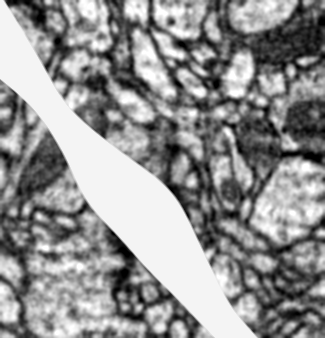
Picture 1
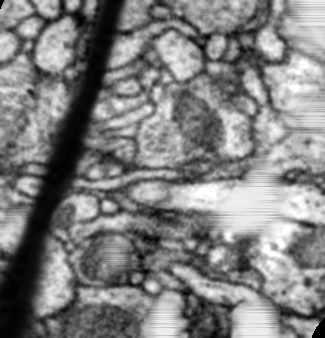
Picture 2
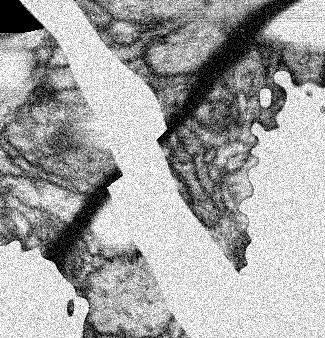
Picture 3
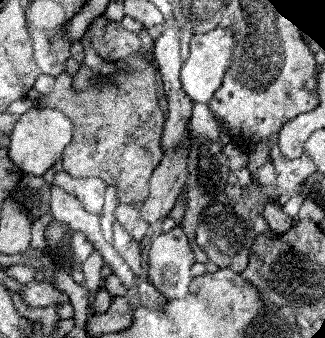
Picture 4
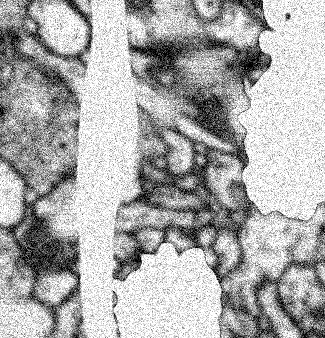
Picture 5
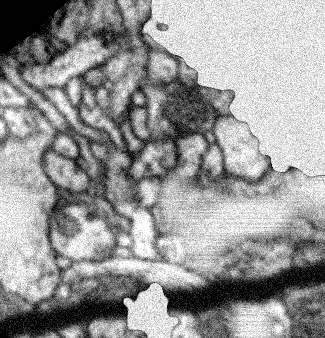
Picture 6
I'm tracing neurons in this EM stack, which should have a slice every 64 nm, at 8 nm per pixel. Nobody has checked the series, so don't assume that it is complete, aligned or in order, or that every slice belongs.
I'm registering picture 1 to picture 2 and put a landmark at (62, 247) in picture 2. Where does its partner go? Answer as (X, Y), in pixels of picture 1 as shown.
(260, 186)

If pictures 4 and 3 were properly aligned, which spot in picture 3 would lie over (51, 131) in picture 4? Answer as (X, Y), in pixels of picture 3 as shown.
(182, 57)

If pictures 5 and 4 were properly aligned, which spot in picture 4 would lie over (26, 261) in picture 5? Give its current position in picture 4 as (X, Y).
(9, 206)

